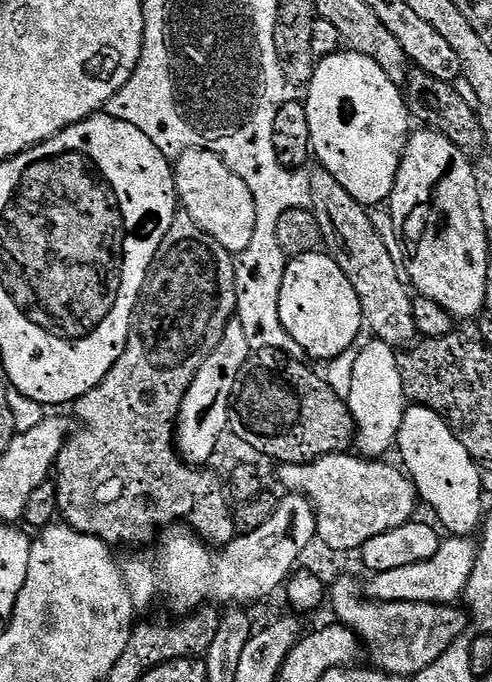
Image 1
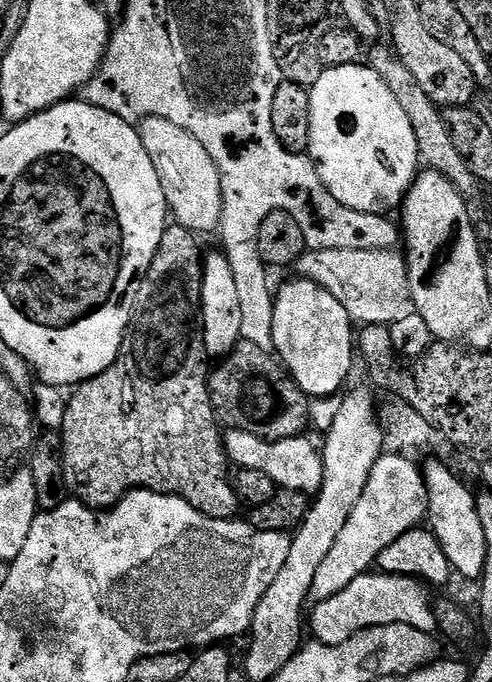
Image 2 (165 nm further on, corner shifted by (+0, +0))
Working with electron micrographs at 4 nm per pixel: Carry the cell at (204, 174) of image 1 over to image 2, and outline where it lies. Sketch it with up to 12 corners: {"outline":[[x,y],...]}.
{"outline":[[148,116],[138,131],[168,211],[215,233],[220,171],[194,134]]}

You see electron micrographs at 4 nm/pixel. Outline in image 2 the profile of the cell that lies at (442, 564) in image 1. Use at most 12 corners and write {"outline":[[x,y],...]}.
{"outline":[[379,570],[310,612],[321,644],[405,624],[435,633],[429,589]]}

